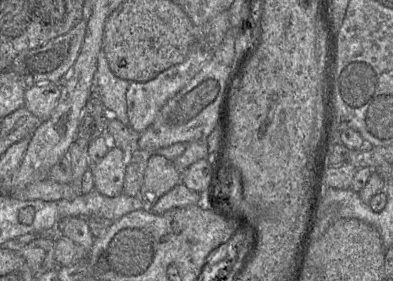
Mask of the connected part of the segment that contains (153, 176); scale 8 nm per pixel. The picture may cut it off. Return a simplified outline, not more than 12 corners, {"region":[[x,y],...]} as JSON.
{"region":[[148,156],[139,194],[144,209],[180,183],[173,161]]}

